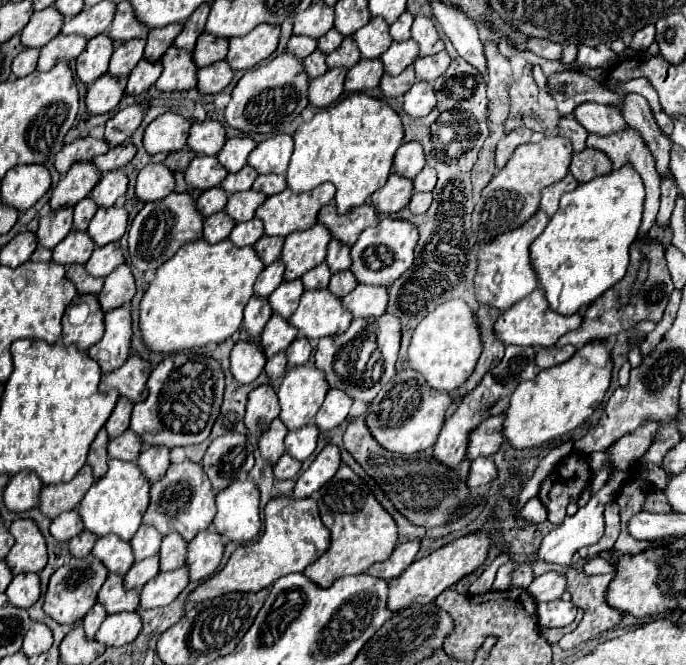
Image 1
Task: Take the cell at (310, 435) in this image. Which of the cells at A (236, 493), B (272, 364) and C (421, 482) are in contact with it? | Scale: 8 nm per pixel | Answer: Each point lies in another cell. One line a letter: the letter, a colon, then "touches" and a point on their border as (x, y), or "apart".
A: apart
B: apart
C: apart

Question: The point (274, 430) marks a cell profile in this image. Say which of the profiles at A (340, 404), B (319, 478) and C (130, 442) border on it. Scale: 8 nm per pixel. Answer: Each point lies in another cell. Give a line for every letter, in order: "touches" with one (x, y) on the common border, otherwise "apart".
A: apart
B: apart
C: apart

